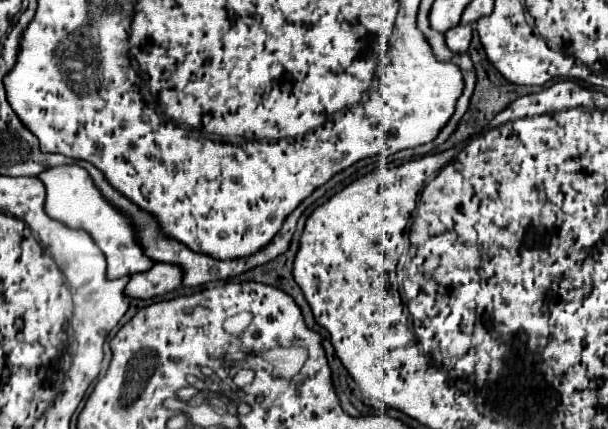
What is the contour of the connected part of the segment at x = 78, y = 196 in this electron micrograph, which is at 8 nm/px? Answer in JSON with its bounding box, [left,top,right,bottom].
[39,164,155,278]

